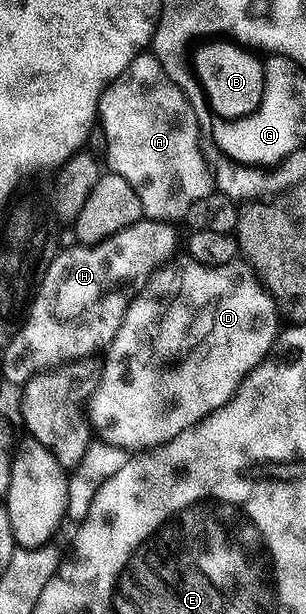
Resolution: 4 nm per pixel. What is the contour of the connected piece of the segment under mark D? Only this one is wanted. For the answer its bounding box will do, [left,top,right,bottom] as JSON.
[87,265,282,452]

